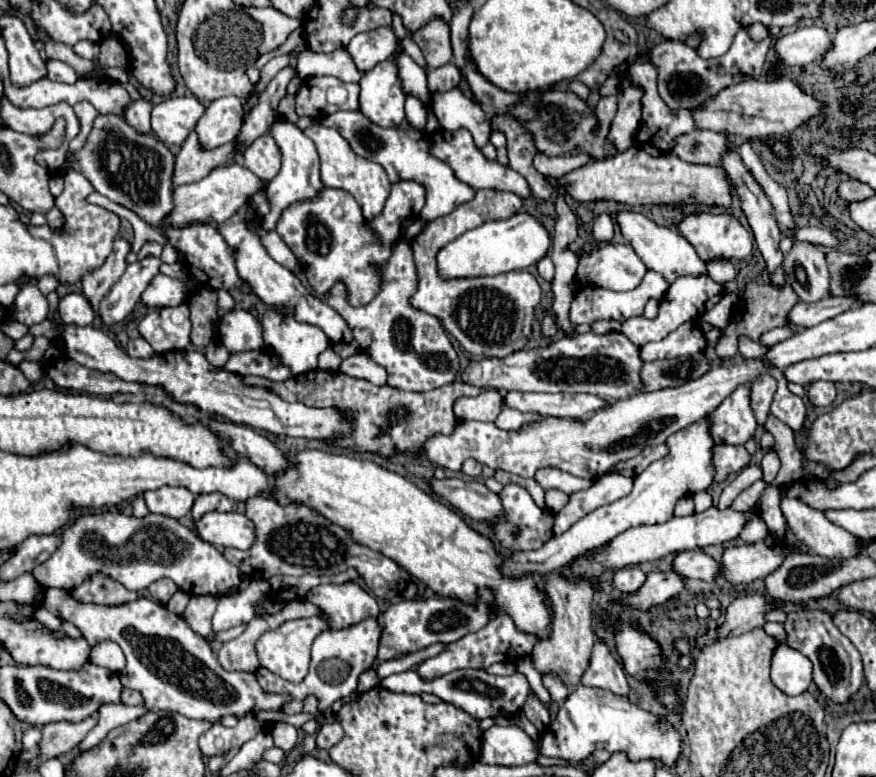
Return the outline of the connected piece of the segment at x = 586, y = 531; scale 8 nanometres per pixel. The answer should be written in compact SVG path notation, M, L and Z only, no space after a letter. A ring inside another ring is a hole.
M707 417L699 419L691 423L689 427L673 433L667 439L667 443L669 443L669 455L665 455L665 459L659 459L657 463L651 463L641 475L635 477L635 487L631 495L591 511L589 515L579 519L569 531L565 531L559 537L551 537L545 543L545 547L537 551L513 553L509 557L509 567L505 567L505 571L509 571L509 575L523 575L525 571L533 575L541 575L545 571L561 569L569 565L571 561L583 557L587 551L593 551L595 547L605 545L609 539L617 537L621 531L627 531L639 525L657 525L657 523L669 521L673 517L673 507L677 499L689 497L697 491L705 491L713 483L715 439L711 433L711 421Z

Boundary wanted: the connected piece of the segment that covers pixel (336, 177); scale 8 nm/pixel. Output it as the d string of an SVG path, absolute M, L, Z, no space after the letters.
M321 121L309 125L303 133L315 143L315 147L319 151L319 157L321 157L321 181L327 187L349 191L355 197L355 201L359 203L365 219L373 219L375 215L379 215L379 211L385 205L385 199L389 197L389 191L391 191L391 183L387 179L385 169L379 163L373 163L373 161L367 161L367 159L359 157L351 149L347 139L337 129L327 127Z

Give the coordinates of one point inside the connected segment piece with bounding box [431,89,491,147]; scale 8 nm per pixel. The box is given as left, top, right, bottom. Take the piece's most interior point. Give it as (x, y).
(454, 110)

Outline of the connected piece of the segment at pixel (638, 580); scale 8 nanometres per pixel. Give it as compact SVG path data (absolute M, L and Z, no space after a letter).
M623 567L615 573L615 587L625 593L635 593L643 583L647 575L639 567Z

